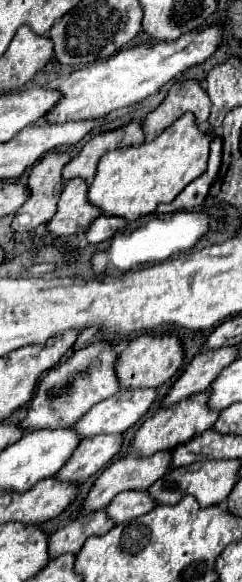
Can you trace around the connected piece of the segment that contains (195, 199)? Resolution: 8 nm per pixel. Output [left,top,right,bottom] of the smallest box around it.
[177,138,221,210]

